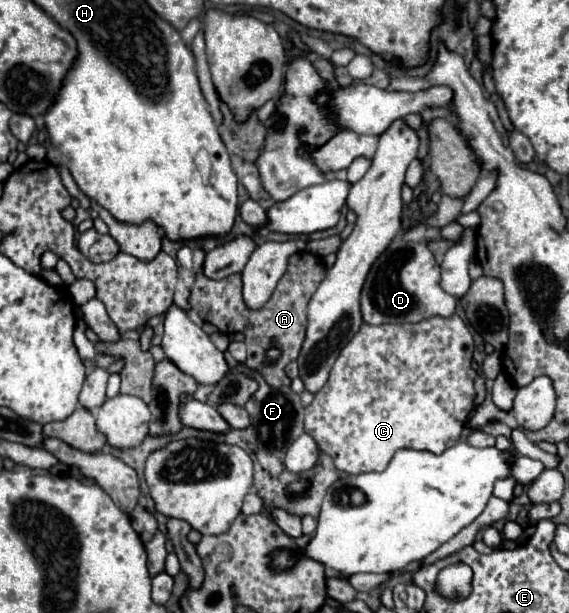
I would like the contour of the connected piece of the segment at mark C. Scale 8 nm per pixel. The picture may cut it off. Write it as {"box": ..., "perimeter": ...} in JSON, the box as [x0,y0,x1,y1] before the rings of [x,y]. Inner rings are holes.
{"box":[304,314,476,474],"perimeter":[[[454,314],[450,318],[430,318],[430,320],[424,320],[424,322],[418,322],[418,324],[382,324],[382,326],[370,326],[370,324],[362,324],[362,328],[358,330],[358,334],[344,346],[344,350],[340,352],[332,372],[330,372],[330,378],[326,382],[326,386],[316,392],[314,400],[310,406],[306,406],[306,420],[304,420],[304,428],[306,428],[306,434],[310,434],[320,450],[324,454],[328,454],[336,468],[346,472],[346,474],[362,474],[362,472],[384,472],[388,462],[392,460],[394,452],[396,450],[402,450],[402,448],[412,448],[412,450],[428,450],[432,454],[442,454],[446,448],[454,446],[458,440],[460,440],[460,434],[462,434],[462,428],[464,428],[464,422],[466,422],[466,416],[468,412],[472,410],[472,404],[474,404],[474,378],[476,378],[476,372],[472,370],[472,356],[474,356],[474,340],[472,340],[472,334],[468,332],[466,324]]]}

